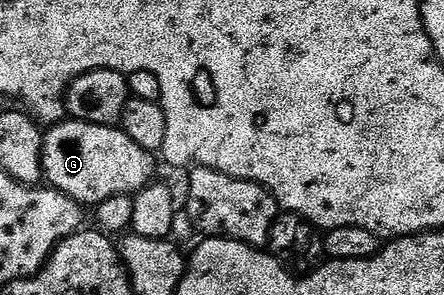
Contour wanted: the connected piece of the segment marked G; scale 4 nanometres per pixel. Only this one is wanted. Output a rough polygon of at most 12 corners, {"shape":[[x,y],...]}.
{"shape":[[62,121],[41,141],[44,182],[82,205],[154,182],[117,127]]}

